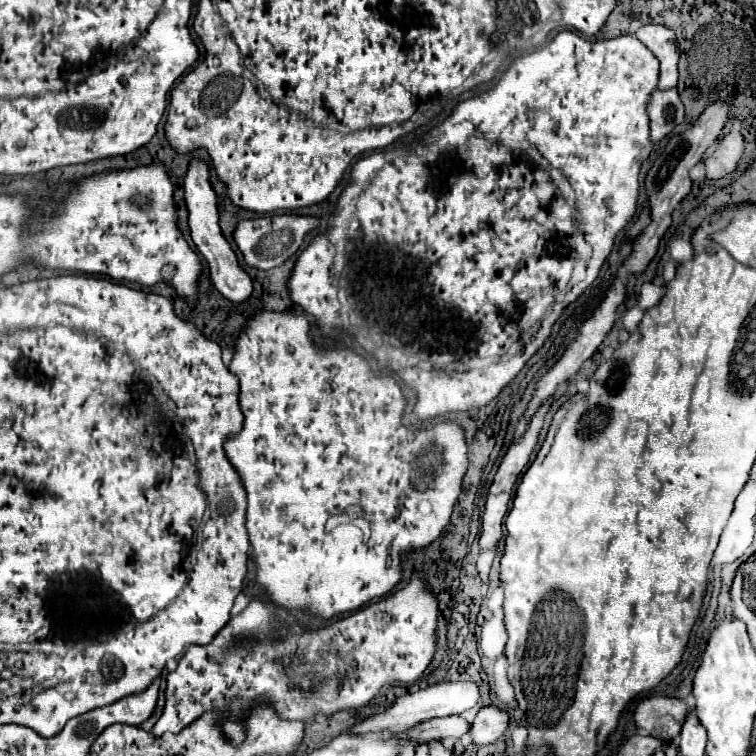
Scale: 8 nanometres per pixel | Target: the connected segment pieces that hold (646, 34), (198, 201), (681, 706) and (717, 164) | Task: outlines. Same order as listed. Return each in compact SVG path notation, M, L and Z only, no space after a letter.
M646 24L638 28L636 38L644 42L646 48L654 52L654 56L660 60L660 78L658 78L658 88L666 90L676 86L678 80L678 46L676 46L676 36L670 28L660 26L660 24Z
M192 160L190 162L188 174L184 178L186 206L188 206L188 212L190 212L190 220L188 220L190 236L192 236L194 244L196 244L196 248L198 248L198 252L208 262L210 278L212 278L212 284L216 286L216 290L224 298L228 298L232 302L244 302L252 294L252 280L240 268L234 250L230 248L230 244L226 242L226 238L220 232L220 226L218 226L218 210L216 210L216 194L214 194L210 182L208 182L208 176L210 174L208 174L208 164L206 162L200 162L200 160Z
M652 696L642 700L634 710L634 724L638 730L662 742L678 738L688 706L682 700Z
M728 132L724 138L716 142L716 148L702 158L706 168L706 178L724 178L726 174L734 172L738 160L744 152L744 138L740 132Z

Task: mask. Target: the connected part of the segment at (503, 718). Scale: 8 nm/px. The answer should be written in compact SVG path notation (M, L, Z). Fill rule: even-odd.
M494 704L484 706L472 722L472 730L470 730L472 740L476 744L494 744L508 730L508 722L510 722L510 716L506 708L500 708Z

